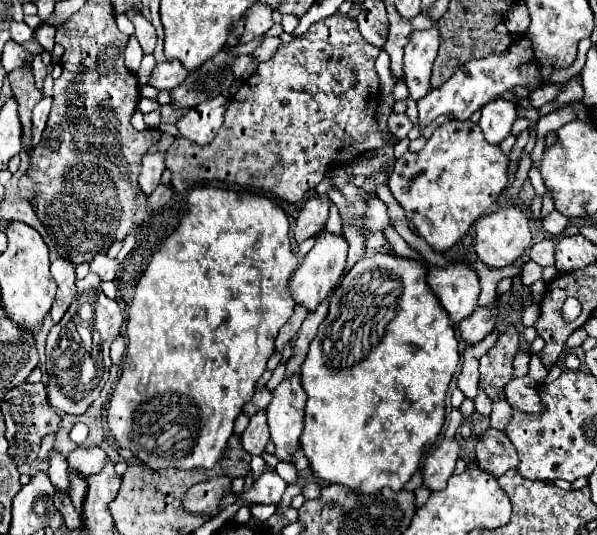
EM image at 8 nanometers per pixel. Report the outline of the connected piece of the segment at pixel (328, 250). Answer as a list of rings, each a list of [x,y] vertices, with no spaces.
[[[322,232],[316,240],[316,246],[304,256],[302,264],[298,270],[292,274],[288,282],[288,290],[298,306],[304,306],[308,312],[314,312],[316,306],[334,290],[334,286],[340,282],[346,266],[346,254],[348,254],[348,244],[342,236],[326,234]]]

